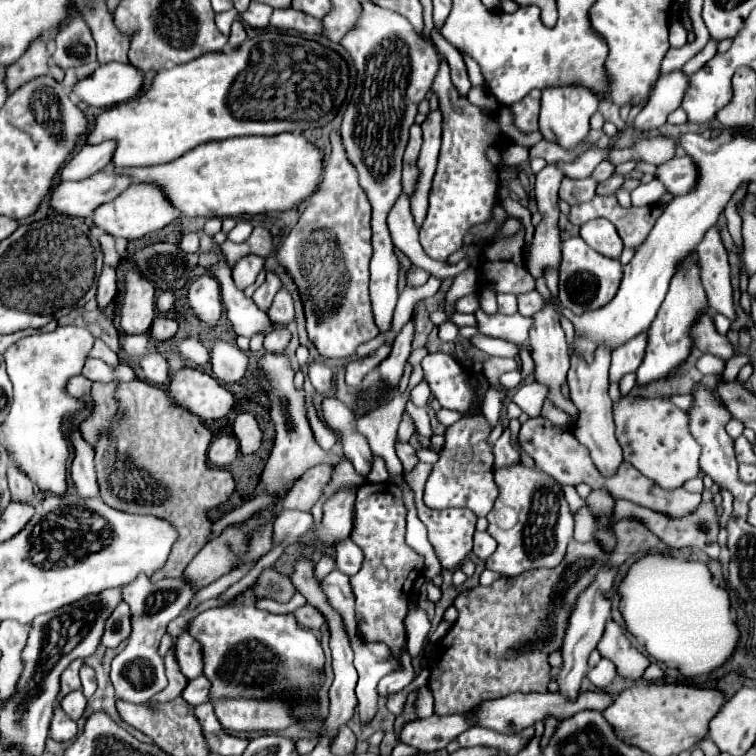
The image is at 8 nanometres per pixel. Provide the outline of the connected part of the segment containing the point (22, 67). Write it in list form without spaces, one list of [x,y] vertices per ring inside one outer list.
[[[37,39],[19,61],[15,61],[13,65],[9,65],[5,69],[7,95],[11,95],[15,89],[19,89],[21,85],[25,85],[33,79],[47,75],[49,73],[47,59],[49,59],[49,51],[47,51],[45,41]]]

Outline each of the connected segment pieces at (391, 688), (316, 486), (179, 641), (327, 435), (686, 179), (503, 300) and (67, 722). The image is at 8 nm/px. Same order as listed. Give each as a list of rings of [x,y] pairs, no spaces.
[[[406,646],[401,655],[401,663],[404,668],[403,671],[393,671],[393,673],[389,673],[385,679],[379,681],[377,693],[379,693],[381,697],[387,697],[387,695],[391,695],[391,693],[401,691],[403,687],[407,687],[407,685],[415,679],[415,669],[413,669],[413,665],[411,665],[411,657]]]
[[[317,465],[317,469],[309,469],[301,481],[291,489],[291,493],[283,501],[283,509],[301,509],[311,511],[317,499],[323,495],[323,487],[331,481],[333,465]]]
[[[181,633],[175,639],[175,659],[187,679],[201,675],[201,645],[197,645],[189,633]]]
[[[311,401],[307,403],[307,419],[309,419],[309,425],[311,425],[311,431],[313,431],[315,441],[317,441],[325,451],[329,451],[329,449],[337,443],[337,435],[335,435],[333,431],[329,431],[327,425],[317,417],[317,411],[315,411],[315,407],[313,407]]]
[[[675,157],[657,167],[655,179],[659,179],[667,193],[685,195],[697,181],[695,165],[689,157]]]
[[[497,293],[498,312],[511,315],[517,312],[517,297],[509,293]]]
[[[55,707],[53,711],[53,719],[51,719],[51,727],[49,733],[55,741],[69,741],[77,735],[77,725],[71,717],[65,715],[65,711],[61,707]]]

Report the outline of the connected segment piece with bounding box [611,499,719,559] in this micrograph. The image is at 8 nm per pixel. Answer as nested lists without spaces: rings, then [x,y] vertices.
[[[615,499],[615,507],[613,507],[613,525],[621,519],[639,519],[643,525],[647,525],[647,529],[651,533],[655,533],[665,545],[673,547],[673,549],[681,549],[681,547],[699,547],[703,549],[711,559],[717,559],[719,557],[719,545],[717,545],[717,535],[719,535],[719,515],[717,515],[717,507],[713,501],[709,503],[701,503],[693,513],[685,515],[685,517],[669,517],[665,513],[659,513],[659,511],[653,511],[653,509],[647,509],[647,507],[641,507],[641,505],[635,505],[631,501],[625,501],[625,499]]]

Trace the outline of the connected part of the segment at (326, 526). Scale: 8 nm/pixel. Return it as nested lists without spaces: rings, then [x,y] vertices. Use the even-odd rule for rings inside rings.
[[[341,489],[335,497],[327,499],[323,507],[323,521],[321,529],[317,531],[317,537],[321,543],[337,543],[345,537],[349,537],[353,523],[353,503],[355,503],[355,491],[357,489]]]

